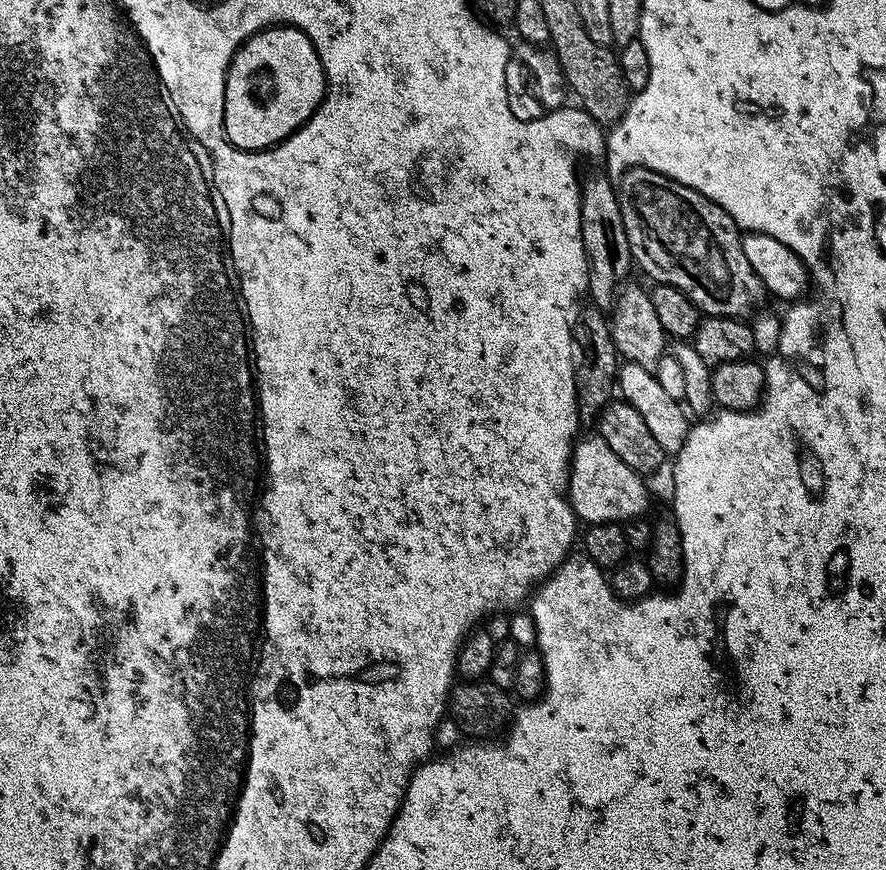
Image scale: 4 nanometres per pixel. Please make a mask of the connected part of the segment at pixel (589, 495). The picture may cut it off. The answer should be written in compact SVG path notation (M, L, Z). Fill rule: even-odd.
M592 434L585 438L577 439L572 450L572 463L568 473L568 499L572 502L572 508L576 511L577 521L585 525L615 524L625 522L636 517L643 517L648 508L648 488L644 485L645 477L634 471L598 434Z

